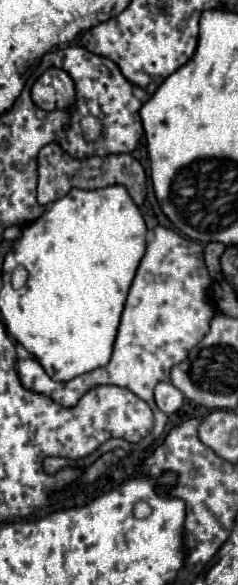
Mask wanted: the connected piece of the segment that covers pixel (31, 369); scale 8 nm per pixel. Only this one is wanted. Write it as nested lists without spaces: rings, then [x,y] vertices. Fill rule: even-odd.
[[[165,226],[153,228],[153,240],[147,244],[147,252],[133,278],[125,310],[121,316],[111,362],[103,368],[77,376],[69,382],[51,380],[35,358],[19,360],[17,372],[21,384],[41,394],[49,394],[61,406],[75,406],[83,392],[99,384],[115,384],[129,388],[141,400],[145,400],[155,412],[155,436],[157,440],[167,424],[167,416],[157,408],[153,390],[157,382],[169,380],[171,366],[183,362],[191,348],[209,332],[209,324],[215,316],[215,308],[209,298],[211,276],[204,260],[201,242],[189,240]]]

